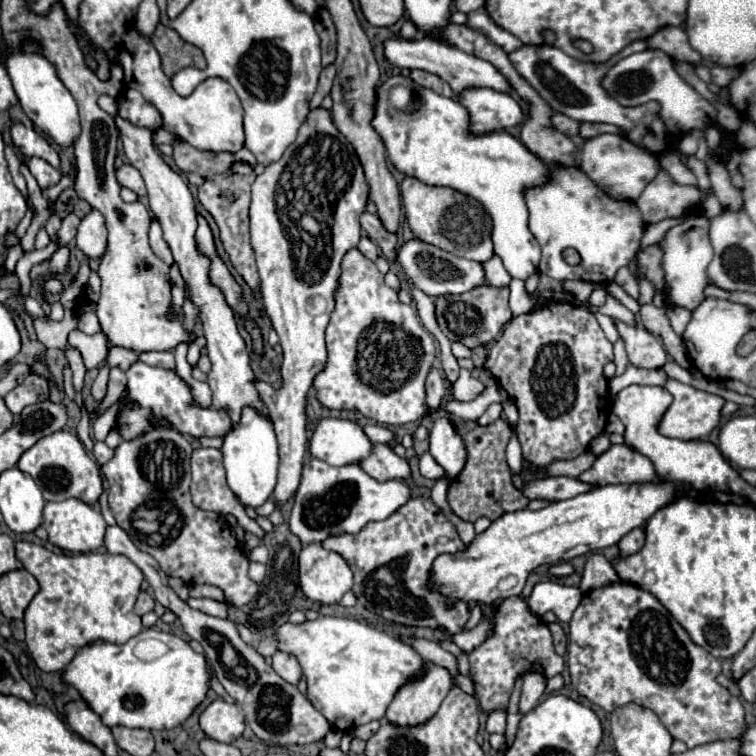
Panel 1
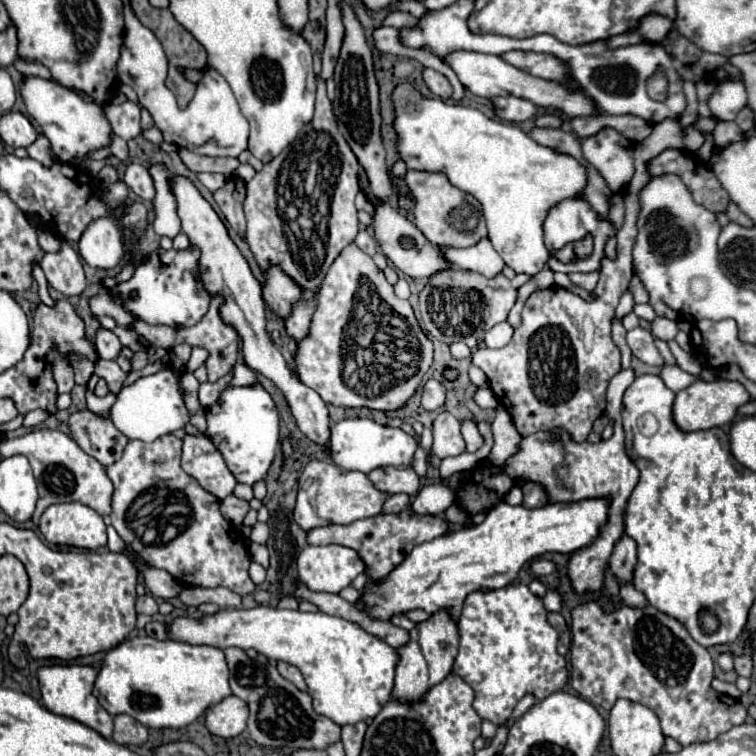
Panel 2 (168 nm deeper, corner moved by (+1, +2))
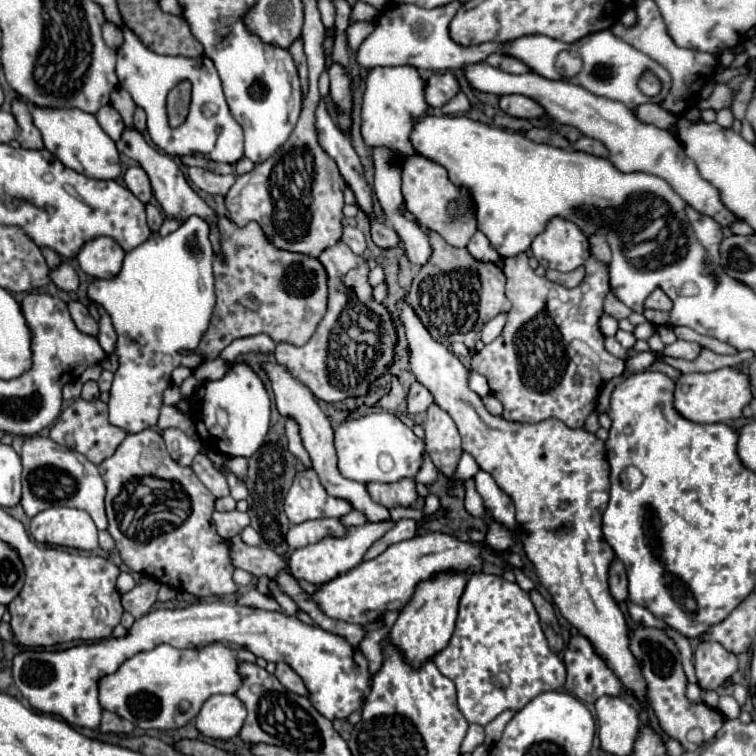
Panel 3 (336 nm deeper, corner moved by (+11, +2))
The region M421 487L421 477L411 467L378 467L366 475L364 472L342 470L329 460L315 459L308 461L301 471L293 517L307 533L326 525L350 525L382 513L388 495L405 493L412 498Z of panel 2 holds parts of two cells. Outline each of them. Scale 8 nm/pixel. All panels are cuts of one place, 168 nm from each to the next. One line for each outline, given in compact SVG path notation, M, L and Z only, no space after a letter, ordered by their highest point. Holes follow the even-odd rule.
M315 459L308 461L301 471L293 517L307 533L326 525L350 525L382 513L387 499L388 494L378 490L364 472L342 470L332 461Z
M378 467L368 472L367 476L378 490L388 495L405 493L412 498L422 487L421 477L411 467Z

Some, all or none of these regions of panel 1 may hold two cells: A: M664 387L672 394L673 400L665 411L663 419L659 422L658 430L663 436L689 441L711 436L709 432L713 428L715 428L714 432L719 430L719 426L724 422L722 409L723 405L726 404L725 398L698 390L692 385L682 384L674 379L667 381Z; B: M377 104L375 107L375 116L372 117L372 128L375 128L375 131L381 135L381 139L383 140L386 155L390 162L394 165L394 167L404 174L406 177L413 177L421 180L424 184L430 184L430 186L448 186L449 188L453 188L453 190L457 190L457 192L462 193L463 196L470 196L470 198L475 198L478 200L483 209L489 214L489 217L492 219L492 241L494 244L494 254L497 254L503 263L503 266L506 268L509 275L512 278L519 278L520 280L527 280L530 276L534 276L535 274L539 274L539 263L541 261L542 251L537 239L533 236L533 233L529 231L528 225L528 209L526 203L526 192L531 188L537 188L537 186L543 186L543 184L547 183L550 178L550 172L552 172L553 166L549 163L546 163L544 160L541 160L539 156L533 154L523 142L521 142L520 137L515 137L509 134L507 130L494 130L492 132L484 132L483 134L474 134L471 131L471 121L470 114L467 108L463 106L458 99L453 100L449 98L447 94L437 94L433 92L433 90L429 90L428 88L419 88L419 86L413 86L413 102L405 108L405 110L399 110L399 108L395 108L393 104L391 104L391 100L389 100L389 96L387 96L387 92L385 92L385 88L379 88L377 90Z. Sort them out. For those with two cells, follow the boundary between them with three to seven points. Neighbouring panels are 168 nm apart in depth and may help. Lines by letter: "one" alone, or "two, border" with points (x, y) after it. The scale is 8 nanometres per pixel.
A: one
B: one

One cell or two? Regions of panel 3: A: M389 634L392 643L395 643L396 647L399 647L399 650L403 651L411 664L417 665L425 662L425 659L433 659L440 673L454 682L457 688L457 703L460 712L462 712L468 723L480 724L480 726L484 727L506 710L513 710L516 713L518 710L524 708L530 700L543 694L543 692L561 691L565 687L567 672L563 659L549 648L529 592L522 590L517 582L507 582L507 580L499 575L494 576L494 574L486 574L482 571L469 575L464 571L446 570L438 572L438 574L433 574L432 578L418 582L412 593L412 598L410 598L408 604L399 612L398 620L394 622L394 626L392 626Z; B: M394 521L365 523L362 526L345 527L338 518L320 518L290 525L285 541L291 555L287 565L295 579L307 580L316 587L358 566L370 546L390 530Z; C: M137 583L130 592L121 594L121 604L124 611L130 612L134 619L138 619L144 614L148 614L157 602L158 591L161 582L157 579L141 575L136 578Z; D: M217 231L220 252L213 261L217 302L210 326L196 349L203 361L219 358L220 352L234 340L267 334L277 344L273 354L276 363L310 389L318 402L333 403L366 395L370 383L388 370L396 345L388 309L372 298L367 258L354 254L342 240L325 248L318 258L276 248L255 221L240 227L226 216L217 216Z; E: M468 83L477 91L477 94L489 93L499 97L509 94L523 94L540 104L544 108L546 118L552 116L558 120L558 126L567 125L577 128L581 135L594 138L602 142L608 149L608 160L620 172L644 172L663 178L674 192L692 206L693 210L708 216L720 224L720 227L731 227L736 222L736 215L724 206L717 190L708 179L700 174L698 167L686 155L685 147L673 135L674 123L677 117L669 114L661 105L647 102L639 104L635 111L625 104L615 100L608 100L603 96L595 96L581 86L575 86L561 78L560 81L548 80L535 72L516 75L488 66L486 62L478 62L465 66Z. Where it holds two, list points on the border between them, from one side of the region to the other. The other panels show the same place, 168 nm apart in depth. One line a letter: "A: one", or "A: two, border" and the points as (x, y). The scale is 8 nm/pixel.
A: two, border (470, 575), (459, 597), (455, 621), (447, 644), (439, 649), (433, 658)
B: two, border (347, 527), (344, 535), (325, 535), (314, 543), (309, 543), (304, 547), (291, 551)
C: one
D: two, border (318, 257), (327, 275), (326, 312), (305, 343), (296, 346), (281, 342), (277, 345)
E: two, border (635, 111), (635, 115), (640, 120), (667, 129), (672, 133)

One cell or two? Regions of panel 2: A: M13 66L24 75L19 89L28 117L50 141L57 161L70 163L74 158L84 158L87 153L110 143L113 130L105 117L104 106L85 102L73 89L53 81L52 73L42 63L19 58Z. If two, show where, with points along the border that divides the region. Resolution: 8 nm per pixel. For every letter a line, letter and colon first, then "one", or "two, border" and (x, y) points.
A: two, border (24, 77), (26, 75), (37, 75), (46, 79), (52, 79)

